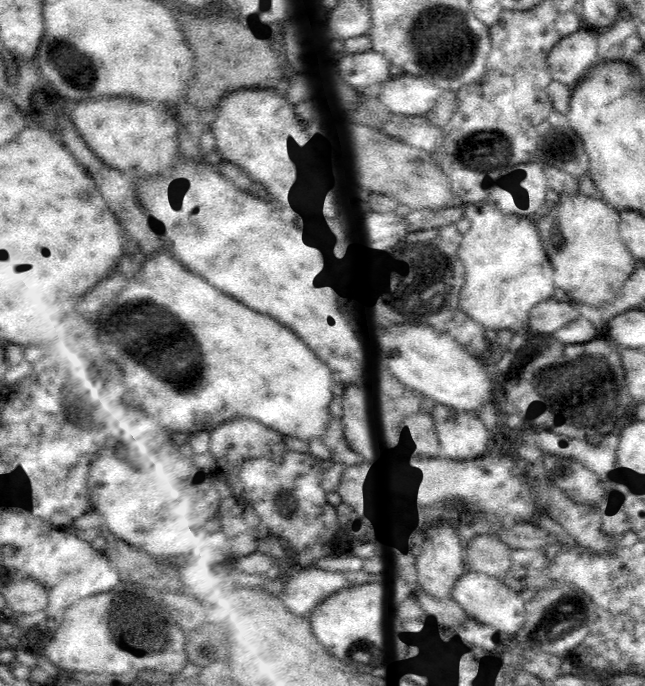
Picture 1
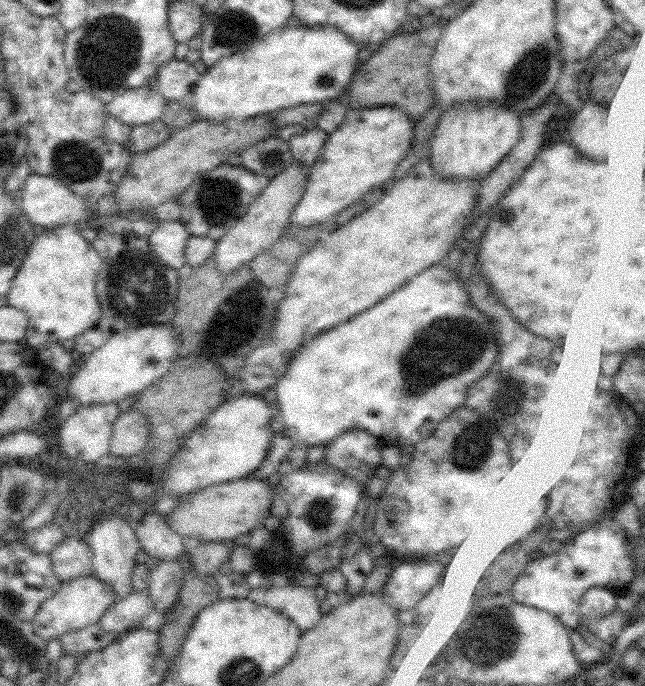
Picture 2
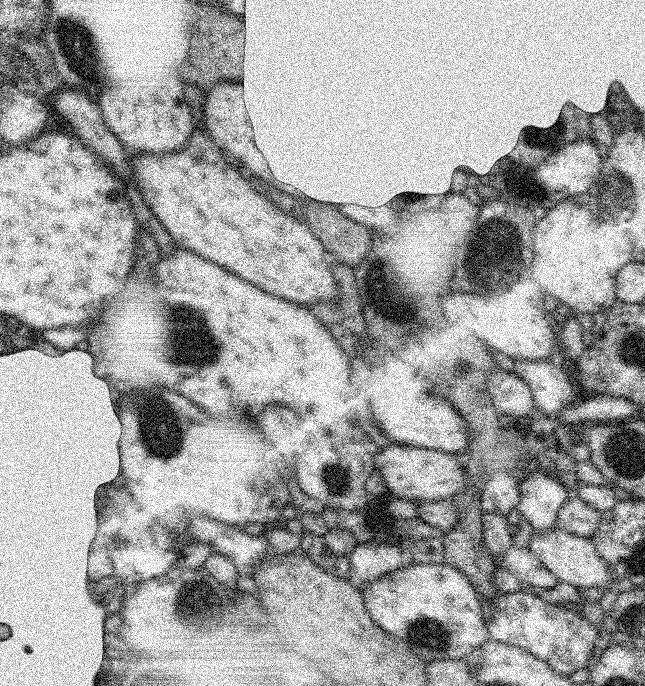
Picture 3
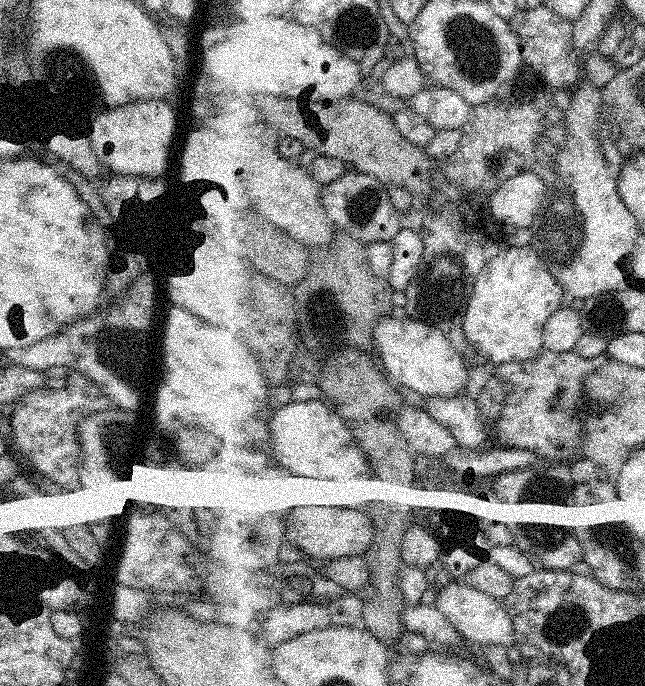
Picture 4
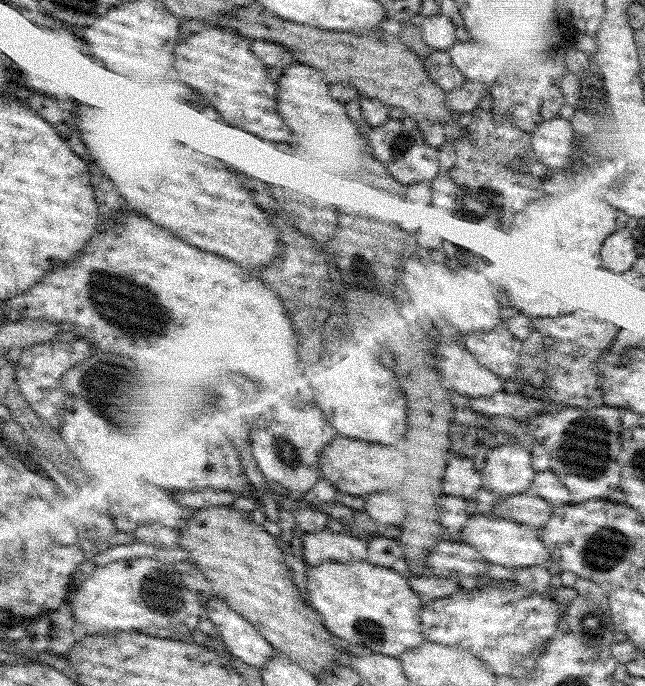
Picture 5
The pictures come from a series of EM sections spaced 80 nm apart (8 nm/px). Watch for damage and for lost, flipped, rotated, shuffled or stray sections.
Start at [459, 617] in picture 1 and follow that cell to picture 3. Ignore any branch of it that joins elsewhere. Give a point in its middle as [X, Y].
[521, 563]

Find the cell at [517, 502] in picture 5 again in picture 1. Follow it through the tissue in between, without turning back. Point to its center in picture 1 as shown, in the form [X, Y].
[485, 555]

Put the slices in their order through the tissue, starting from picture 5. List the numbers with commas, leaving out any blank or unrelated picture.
5, 4, 3, 2, 1

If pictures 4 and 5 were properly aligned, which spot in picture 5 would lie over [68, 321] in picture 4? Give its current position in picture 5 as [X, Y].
[68, 274]

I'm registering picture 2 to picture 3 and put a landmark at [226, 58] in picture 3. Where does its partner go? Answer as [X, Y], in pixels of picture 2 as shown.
[398, 74]

